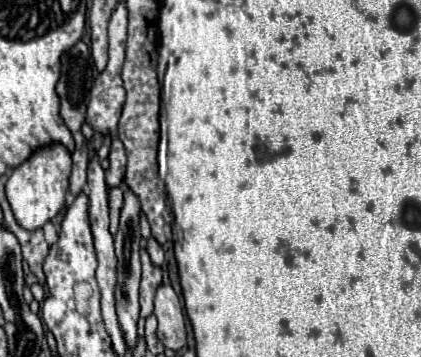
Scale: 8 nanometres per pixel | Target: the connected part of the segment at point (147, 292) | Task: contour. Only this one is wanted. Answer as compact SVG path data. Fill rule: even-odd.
M141 249L141 265L143 265L143 279L141 279L141 317L149 317L153 313L155 289L161 285L161 279L163 279L163 269L151 261L147 249Z

